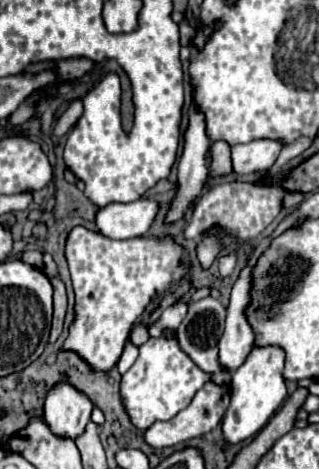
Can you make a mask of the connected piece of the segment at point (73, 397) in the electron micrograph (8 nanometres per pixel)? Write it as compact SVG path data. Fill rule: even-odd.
M58 383L50 389L44 407L50 431L62 439L76 439L84 433L92 415L90 399L68 383Z

